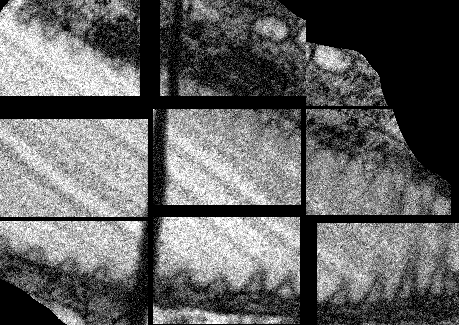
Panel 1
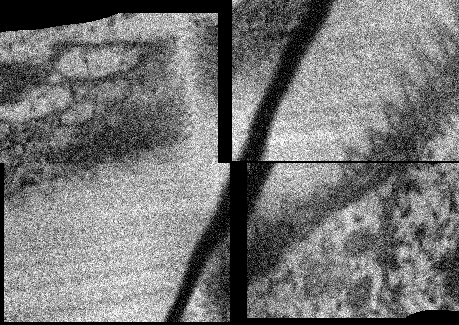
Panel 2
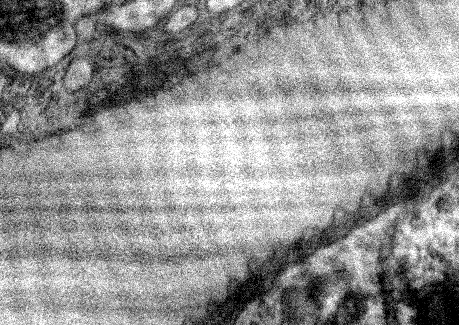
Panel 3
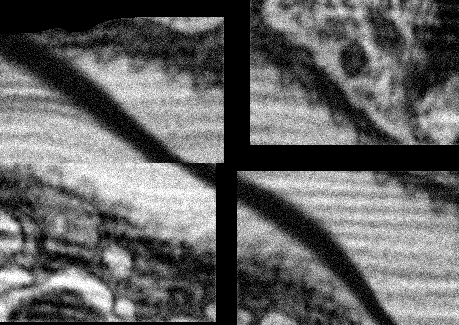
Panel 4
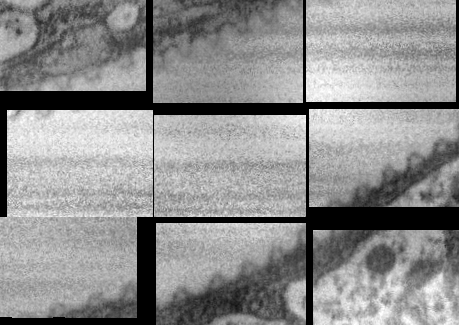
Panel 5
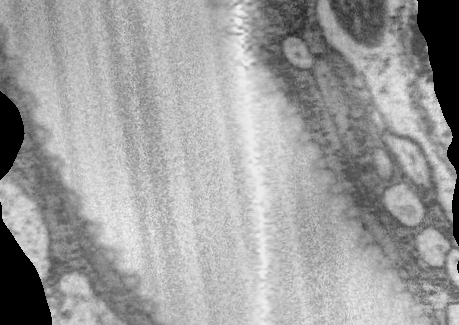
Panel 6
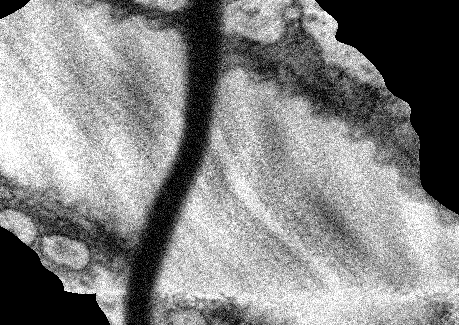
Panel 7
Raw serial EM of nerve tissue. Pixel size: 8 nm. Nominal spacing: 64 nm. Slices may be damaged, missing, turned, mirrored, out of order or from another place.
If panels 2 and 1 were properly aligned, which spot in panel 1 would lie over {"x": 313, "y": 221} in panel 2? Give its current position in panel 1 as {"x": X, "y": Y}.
{"x": 182, "y": 306}

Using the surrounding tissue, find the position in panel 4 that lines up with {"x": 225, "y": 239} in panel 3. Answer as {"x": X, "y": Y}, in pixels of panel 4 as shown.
{"x": 257, "y": 118}

